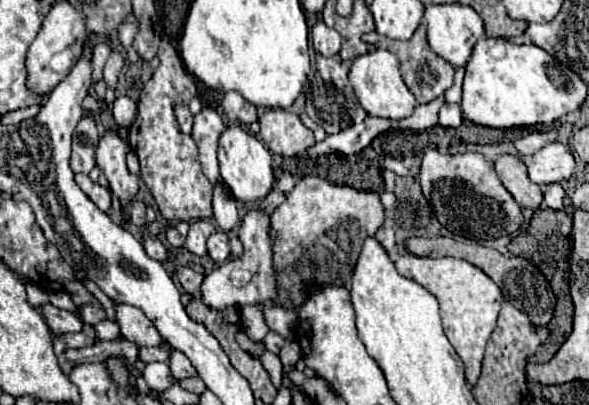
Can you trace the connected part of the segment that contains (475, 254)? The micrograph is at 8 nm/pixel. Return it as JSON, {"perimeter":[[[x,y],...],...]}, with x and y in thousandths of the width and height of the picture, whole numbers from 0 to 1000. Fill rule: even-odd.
{"perimeter":[[[750,583],[747,588],[696,588],[696,593],[689,593],[689,607],[706,632],[727,632],[727,637],[771,632],[771,637],[784,637],[784,642],[812,657],[822,677],[829,677],[842,696],[842,706],[852,716],[852,731],[869,756],[876,756],[879,765],[896,775],[907,800],[930,800],[937,790],[941,760],[937,760],[937,741],[934,741],[930,696],[920,681],[920,672],[907,652],[900,652],[896,642],[876,637],[876,632],[859,637],[839,612],[825,612],[815,602],[788,602],[788,598],[778,598],[771,588],[750,588]]]}

